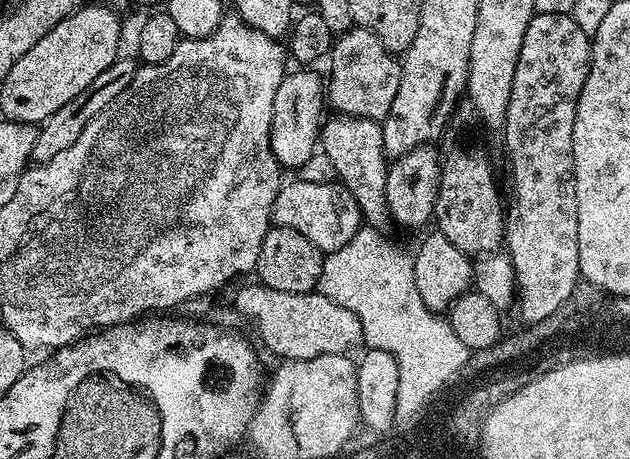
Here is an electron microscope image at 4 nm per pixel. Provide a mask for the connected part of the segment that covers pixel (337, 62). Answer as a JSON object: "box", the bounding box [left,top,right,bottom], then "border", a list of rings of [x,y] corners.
{"box":[328,26,402,122],"border":[[[357,26],[350,27],[335,39],[329,64],[328,104],[335,108],[335,113],[381,122],[388,110],[392,110],[392,98],[396,98],[396,90],[400,90],[402,65],[374,34]]]}

